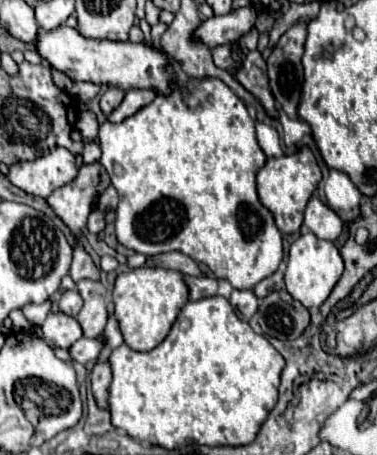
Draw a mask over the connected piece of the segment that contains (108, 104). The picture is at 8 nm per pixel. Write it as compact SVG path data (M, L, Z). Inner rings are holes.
M108 87L106 93L100 97L100 109L102 113L108 117L124 99L124 91L118 89L118 87Z

